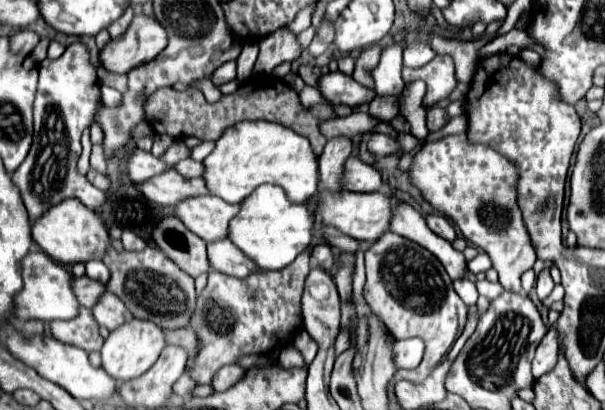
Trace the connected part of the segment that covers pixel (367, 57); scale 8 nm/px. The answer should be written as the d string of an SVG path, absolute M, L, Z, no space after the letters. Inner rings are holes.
M371 45L371 47L367 47L367 49L363 49L361 53L359 53L359 57L355 59L355 71L353 71L353 79L355 81L359 81L361 85L365 85L367 89L375 89L375 83L373 83L373 77L369 75L369 69L373 69L373 67L377 67L377 63L379 63L379 57L381 57L381 53L383 53L383 45Z

